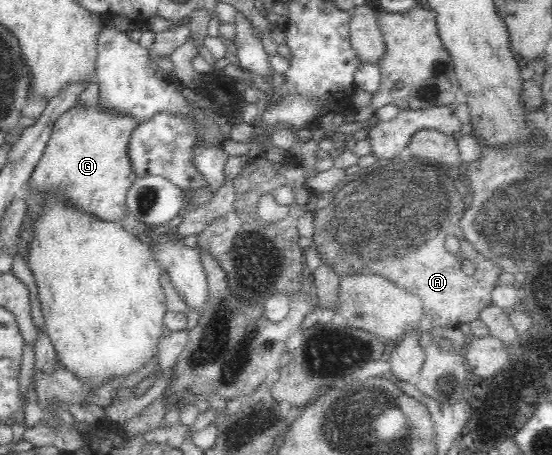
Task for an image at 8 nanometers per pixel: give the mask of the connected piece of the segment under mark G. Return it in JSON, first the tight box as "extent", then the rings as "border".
{"extent":[19,102,139,259],"border":[[[99,102],[91,105],[91,107],[81,107],[81,105],[73,103],[66,113],[58,117],[43,156],[33,170],[31,180],[25,189],[26,200],[24,204],[28,212],[26,212],[22,221],[19,256],[25,259],[25,255],[28,253],[29,230],[27,229],[29,229],[29,213],[39,211],[37,205],[39,205],[42,197],[38,196],[42,190],[61,190],[70,201],[76,203],[77,207],[86,209],[89,213],[105,221],[121,221],[127,215],[126,194],[137,179],[137,173],[135,173],[131,158],[129,158],[129,141],[131,141],[133,131],[139,125],[137,118],[129,116],[129,114],[121,114],[121,112],[117,112],[117,109],[112,109],[112,107],[103,107]]]}

